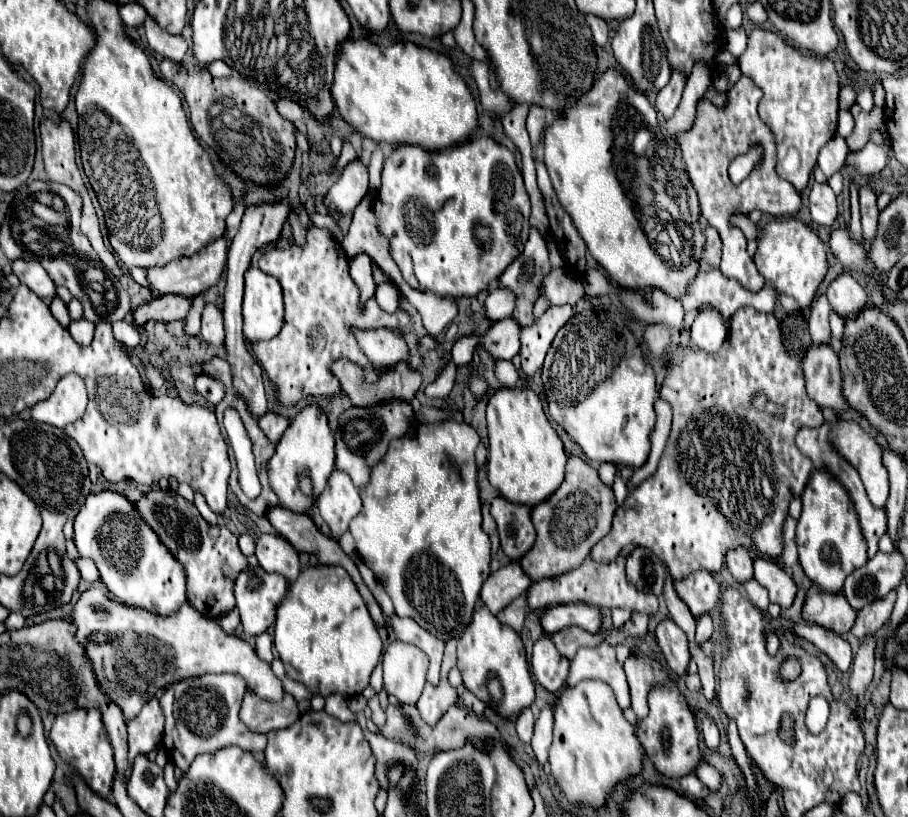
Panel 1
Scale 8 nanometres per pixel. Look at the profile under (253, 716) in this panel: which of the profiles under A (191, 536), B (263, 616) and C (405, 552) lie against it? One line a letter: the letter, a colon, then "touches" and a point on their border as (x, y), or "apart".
A: apart
B: apart
C: apart

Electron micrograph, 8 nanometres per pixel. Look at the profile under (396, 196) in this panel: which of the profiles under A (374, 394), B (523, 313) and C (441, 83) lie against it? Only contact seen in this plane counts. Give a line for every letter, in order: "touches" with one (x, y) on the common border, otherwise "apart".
A: apart
B: touches (516, 257)
C: touches (428, 149)

